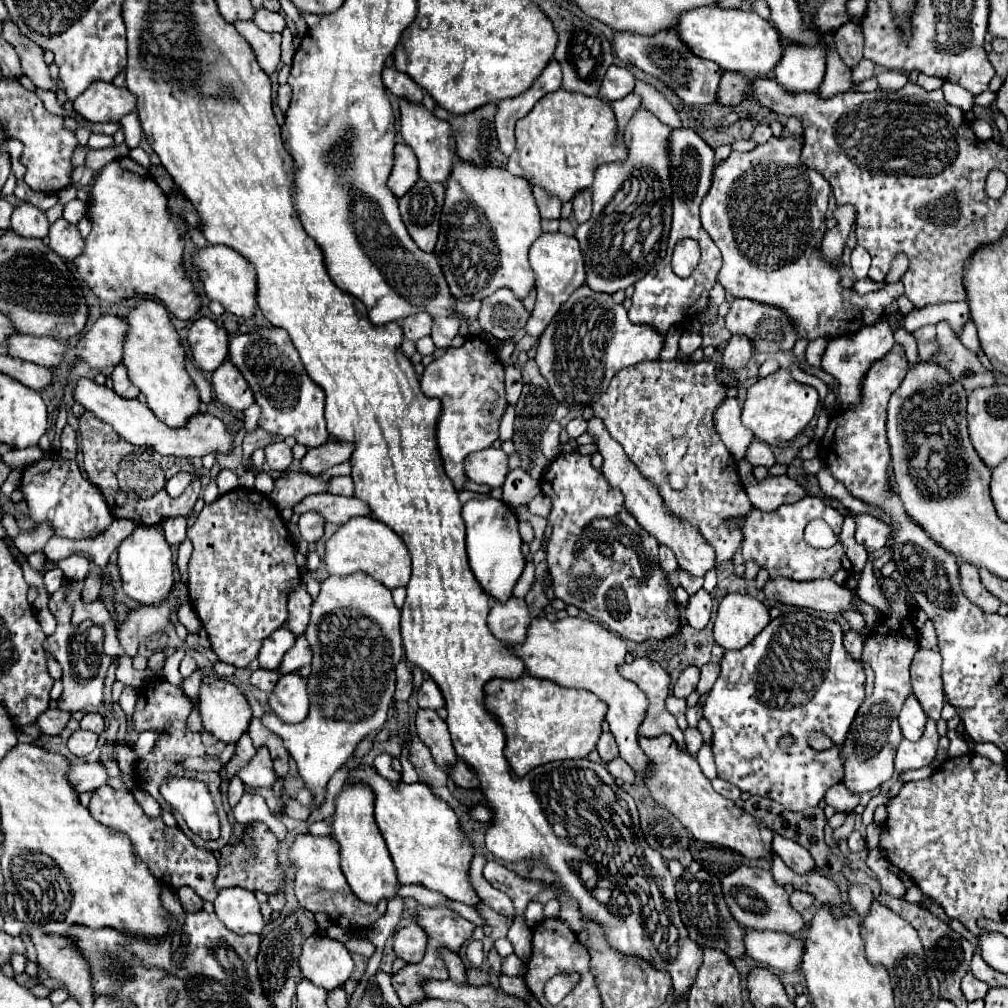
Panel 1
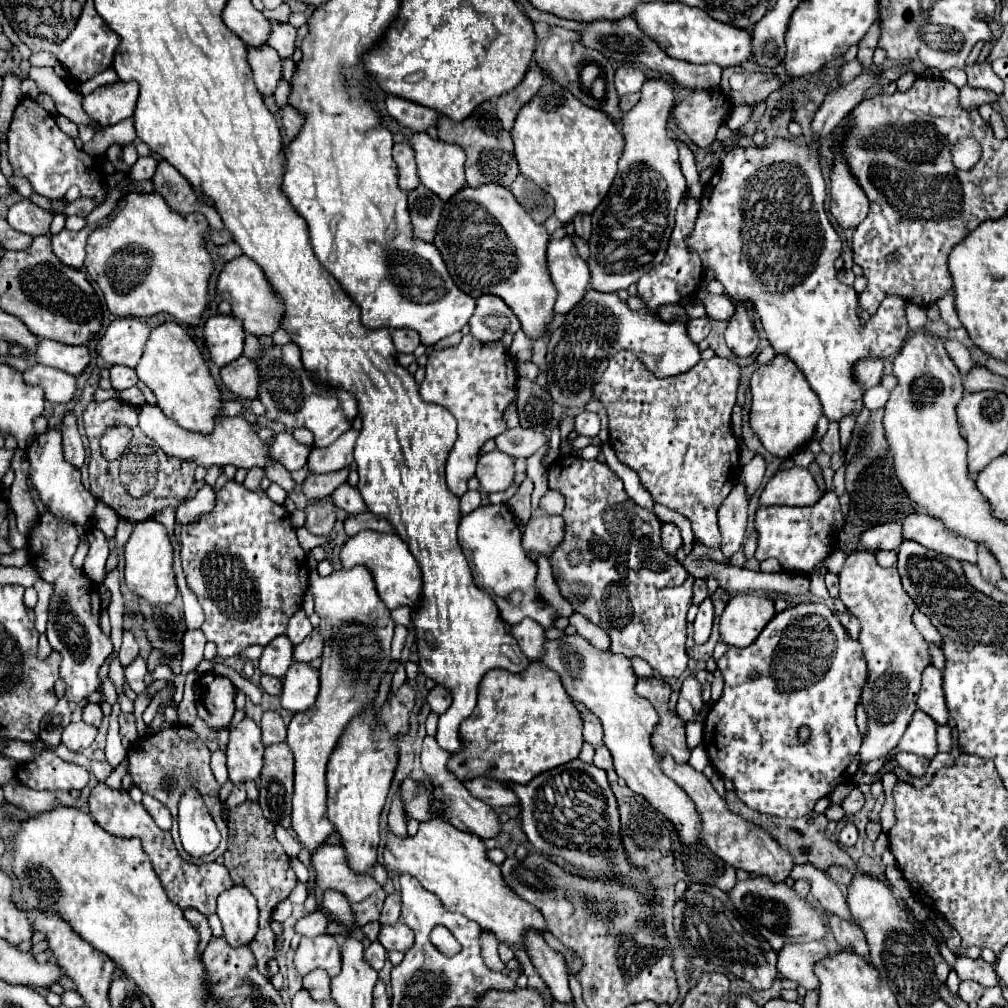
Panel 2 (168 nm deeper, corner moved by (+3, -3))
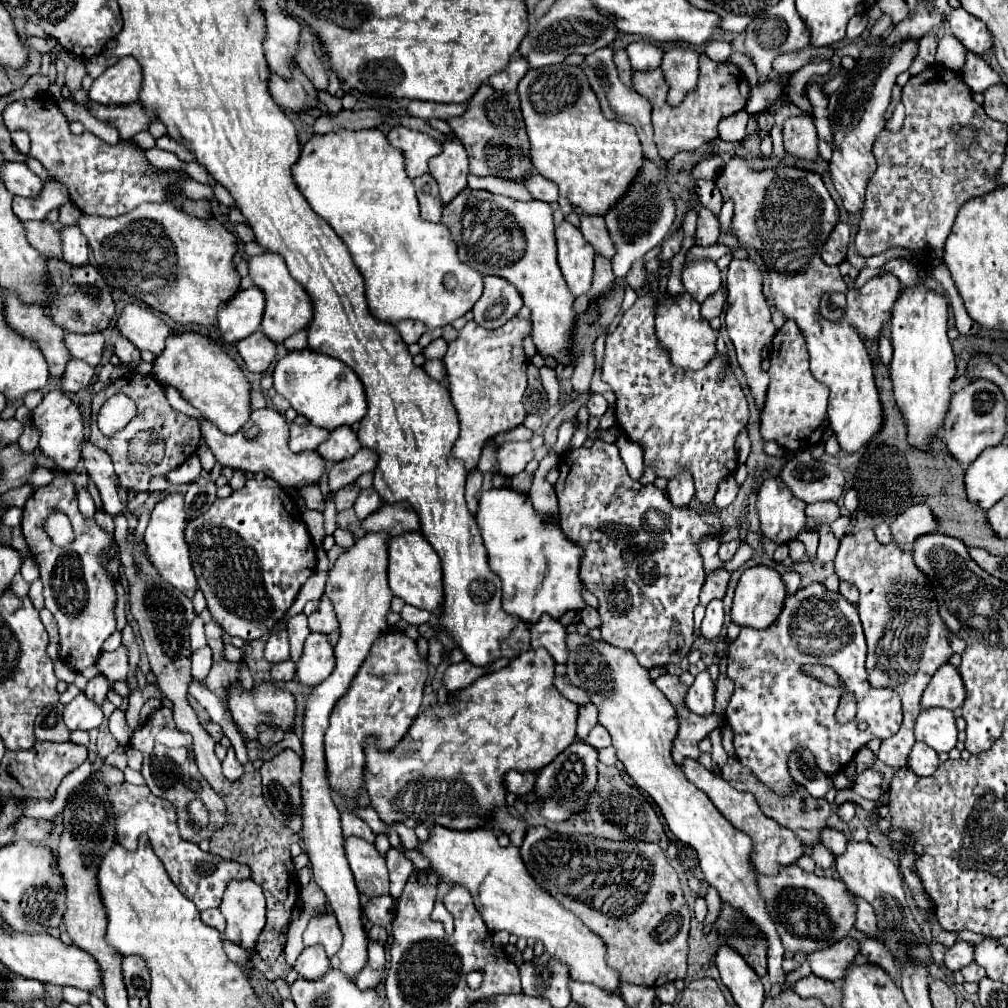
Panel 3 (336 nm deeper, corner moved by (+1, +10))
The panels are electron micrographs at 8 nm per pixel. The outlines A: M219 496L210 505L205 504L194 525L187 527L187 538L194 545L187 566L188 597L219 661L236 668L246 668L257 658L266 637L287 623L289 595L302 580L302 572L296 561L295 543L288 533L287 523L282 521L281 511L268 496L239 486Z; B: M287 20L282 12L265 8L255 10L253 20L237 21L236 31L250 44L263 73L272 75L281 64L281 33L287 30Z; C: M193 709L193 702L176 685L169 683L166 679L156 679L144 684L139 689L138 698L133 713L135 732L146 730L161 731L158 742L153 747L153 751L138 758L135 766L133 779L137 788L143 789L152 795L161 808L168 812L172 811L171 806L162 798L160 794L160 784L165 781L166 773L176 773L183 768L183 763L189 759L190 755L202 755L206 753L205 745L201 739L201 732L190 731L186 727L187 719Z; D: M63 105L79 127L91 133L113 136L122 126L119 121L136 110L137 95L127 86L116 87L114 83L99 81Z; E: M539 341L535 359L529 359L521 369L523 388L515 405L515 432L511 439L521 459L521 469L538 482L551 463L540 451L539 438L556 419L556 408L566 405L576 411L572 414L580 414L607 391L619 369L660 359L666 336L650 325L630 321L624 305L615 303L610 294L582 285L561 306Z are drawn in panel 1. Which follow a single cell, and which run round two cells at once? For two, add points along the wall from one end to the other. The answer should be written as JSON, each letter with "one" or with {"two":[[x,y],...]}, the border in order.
{"A":"one","B":{"two":[[253,19],[263,30],[280,34]]},"C":"one","D":{"two":[[73,101],[73,108],[88,120],[93,122],[118,121]]},"E":{"two":[[535,359],[539,372],[545,378],[549,390],[560,406]]}}

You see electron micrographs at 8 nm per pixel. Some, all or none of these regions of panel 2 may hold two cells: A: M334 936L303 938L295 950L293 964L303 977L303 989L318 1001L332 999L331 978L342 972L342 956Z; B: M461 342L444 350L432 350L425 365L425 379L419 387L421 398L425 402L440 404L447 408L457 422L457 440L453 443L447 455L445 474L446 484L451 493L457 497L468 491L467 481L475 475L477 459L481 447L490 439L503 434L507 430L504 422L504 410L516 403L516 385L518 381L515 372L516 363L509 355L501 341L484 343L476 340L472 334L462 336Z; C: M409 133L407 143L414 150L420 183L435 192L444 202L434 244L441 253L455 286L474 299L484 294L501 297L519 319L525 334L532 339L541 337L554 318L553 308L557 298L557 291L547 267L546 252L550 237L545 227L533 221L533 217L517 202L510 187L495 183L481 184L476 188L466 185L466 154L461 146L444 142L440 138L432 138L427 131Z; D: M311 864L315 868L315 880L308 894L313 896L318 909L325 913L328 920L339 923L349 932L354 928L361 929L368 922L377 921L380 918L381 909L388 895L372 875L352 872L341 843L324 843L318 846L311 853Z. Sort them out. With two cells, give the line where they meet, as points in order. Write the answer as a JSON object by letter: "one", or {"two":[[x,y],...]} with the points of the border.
{"A":{"two":[[303,977],[315,968],[321,968],[331,977]]},"B":"one","C":{"two":[[465,185],[454,194],[444,203]]},"D":{"two":[[336,921],[320,903],[329,889],[335,889],[346,900],[354,927]]}}

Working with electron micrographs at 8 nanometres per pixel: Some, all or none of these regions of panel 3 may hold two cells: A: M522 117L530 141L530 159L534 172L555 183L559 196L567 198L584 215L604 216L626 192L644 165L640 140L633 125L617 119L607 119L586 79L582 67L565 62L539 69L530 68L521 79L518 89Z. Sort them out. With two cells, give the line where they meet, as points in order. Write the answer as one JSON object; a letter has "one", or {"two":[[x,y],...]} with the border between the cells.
{"A":"one"}

